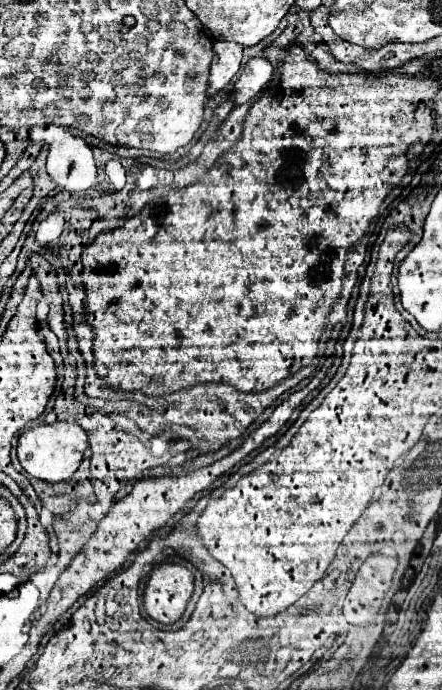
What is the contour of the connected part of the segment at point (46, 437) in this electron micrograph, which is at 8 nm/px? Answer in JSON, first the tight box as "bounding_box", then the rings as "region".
{"bounding_box":[17,423,87,483],"region":[[[55,423],[55,425],[39,425],[35,429],[25,431],[19,437],[17,445],[17,457],[21,461],[21,467],[25,469],[27,475],[43,479],[47,483],[57,483],[57,481],[67,481],[73,477],[77,471],[83,453],[87,449],[87,435],[81,427],[73,423]]]}

